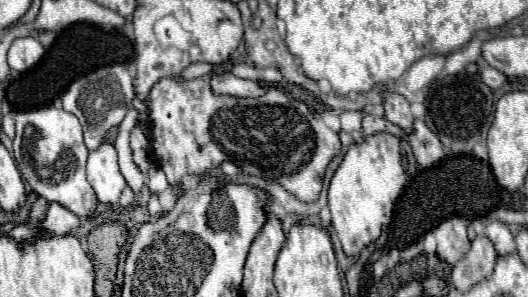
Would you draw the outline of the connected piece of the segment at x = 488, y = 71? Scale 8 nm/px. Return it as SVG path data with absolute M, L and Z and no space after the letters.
M481 64L479 74L481 74L481 80L483 80L489 88L493 88L493 90L499 90L499 88L507 82L507 76L505 76L505 74L501 74L499 70L495 70L495 68L487 66L487 64Z

